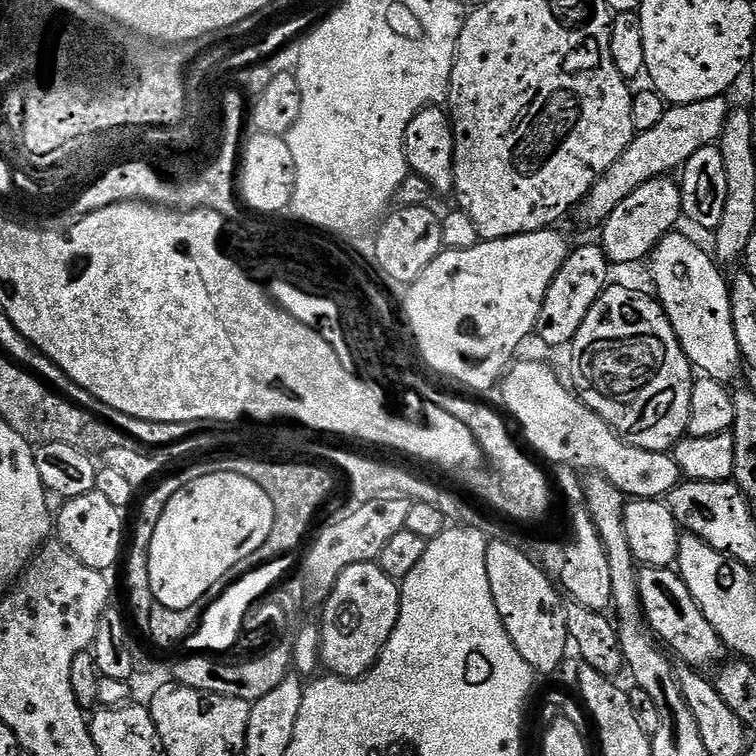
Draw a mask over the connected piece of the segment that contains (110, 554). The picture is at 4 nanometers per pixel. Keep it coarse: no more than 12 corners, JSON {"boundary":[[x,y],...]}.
{"boundary":[[96,491],[65,499],[54,536],[83,564],[121,563],[125,513]]}

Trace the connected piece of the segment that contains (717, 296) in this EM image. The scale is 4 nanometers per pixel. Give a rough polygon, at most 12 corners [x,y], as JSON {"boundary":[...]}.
{"boundary":[[680,230],[652,251],[654,295],[697,373],[742,369],[730,284]]}

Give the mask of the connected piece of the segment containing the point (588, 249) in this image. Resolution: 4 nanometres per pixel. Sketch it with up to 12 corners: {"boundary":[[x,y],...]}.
{"boundary":[[599,243],[573,247],[546,290],[535,339],[571,345],[609,287]]}

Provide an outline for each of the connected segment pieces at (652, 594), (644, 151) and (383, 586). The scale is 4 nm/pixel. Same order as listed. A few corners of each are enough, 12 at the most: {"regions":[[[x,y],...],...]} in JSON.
{"regions":[[[641,567],[640,607],[677,661],[726,656],[679,571]],[[724,96],[677,104],[639,132],[584,200],[601,225],[642,182],[719,141]],[[346,566],[318,619],[323,667],[356,680],[398,622],[400,584]]]}

